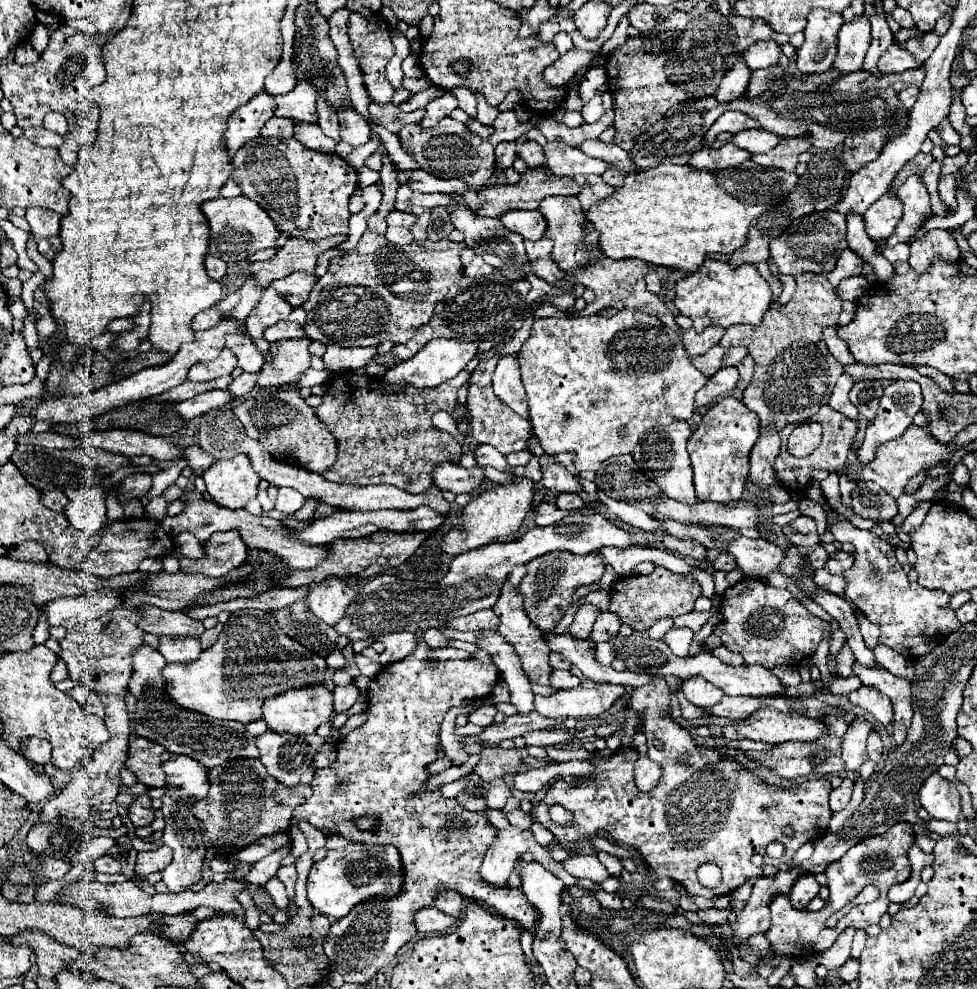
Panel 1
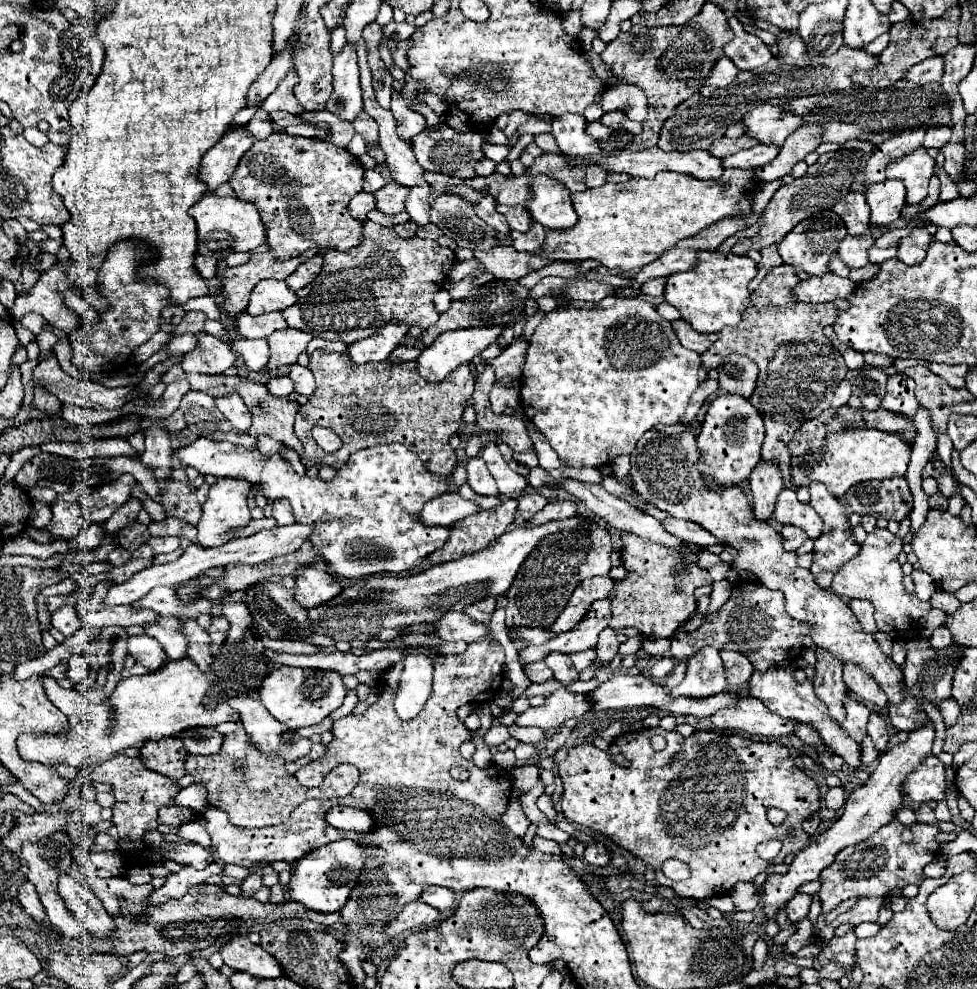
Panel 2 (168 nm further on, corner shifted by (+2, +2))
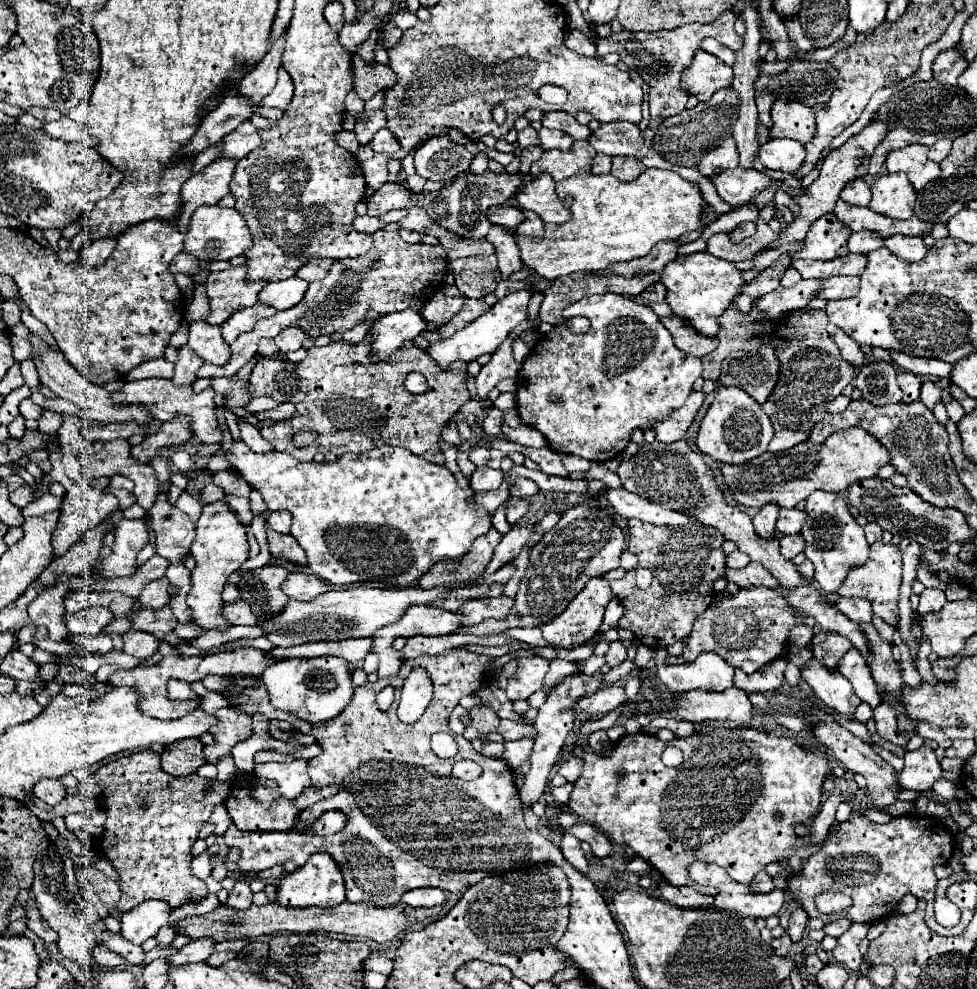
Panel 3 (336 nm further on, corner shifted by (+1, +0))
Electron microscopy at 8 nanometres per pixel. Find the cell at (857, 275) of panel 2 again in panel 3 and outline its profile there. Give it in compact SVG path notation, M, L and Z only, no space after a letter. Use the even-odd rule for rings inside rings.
M830 277L826 281L822 281L822 287L818 289L818 297L820 299L846 299L856 295L860 277L856 277L852 281L852 277Z

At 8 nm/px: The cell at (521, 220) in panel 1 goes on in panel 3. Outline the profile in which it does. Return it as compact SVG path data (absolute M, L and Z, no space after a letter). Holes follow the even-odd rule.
M512 203L500 205L500 207L490 207L486 211L486 217L490 219L492 225L500 225L500 227L508 227L508 229L516 229L526 219L522 209L518 209Z

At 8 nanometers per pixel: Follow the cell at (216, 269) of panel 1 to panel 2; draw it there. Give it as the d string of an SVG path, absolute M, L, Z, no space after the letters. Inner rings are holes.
M197 255L197 257L195 257L195 269L201 273L203 279L215 277L215 275L217 275L217 257Z

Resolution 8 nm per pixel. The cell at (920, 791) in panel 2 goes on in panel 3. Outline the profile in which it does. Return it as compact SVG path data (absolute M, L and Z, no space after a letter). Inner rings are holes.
M922 745L904 755L904 769L898 779L904 789L930 793L932 783L938 777L942 777L942 767L930 747Z

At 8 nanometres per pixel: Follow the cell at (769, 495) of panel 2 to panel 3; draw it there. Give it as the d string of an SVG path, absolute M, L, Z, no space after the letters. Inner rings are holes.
M764 505L754 517L756 533L764 539L772 539L776 533L776 527L774 527L776 519L778 519L778 507L776 505Z

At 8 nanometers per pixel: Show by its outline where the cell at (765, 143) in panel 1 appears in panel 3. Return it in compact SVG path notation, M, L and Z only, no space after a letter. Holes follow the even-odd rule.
M732 137L724 139L724 143L720 147L716 147L714 151L710 151L696 167L708 179L712 179L712 175L716 175L718 171L738 167L738 149L736 149L734 139Z

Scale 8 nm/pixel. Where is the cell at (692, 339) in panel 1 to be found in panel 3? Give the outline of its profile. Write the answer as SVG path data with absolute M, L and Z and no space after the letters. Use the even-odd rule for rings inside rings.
M672 315L672 317L662 317L660 319L662 325L672 333L674 345L694 357L704 357L708 353L712 353L718 345L716 337L704 337L698 331L694 331L694 327L690 327L684 319Z

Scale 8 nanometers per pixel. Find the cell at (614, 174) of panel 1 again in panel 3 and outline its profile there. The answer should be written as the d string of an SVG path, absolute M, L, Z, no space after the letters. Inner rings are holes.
M618 155L612 159L612 175L622 179L622 181L636 179L644 171L646 171L646 167L642 165L640 160L634 157Z

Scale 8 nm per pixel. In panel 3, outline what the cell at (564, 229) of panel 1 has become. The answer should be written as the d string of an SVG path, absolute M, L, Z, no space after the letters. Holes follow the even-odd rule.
M542 173L538 177L522 175L522 187L516 193L516 201L522 209L530 209L540 215L544 223L564 223L570 219L568 201L560 199L554 191L556 183L550 175Z

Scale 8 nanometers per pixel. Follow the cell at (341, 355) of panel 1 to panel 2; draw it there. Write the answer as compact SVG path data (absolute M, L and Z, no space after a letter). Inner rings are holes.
M387 323L387 327L381 329L379 333L349 345L347 353L349 353L351 361L355 361L359 365L361 363L371 363L371 361L385 361L387 355L403 341L405 333L407 333L405 325Z

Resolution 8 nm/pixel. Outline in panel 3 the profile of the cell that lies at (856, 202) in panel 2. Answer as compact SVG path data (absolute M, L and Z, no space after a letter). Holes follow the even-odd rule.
M852 179L844 189L842 189L842 195L840 195L846 203L850 205L862 205L862 207L868 207L870 203L870 189L866 185L864 179Z

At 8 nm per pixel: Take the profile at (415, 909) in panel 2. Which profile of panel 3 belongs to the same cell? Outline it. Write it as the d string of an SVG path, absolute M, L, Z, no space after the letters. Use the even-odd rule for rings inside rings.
M342 901L338 907L306 907L306 909L288 909L278 903L268 905L252 905L244 911L230 909L226 905L220 905L218 909L202 915L202 917L190 917L180 921L174 929L182 935L190 935L192 939L200 937L214 937L216 941L230 941L230 939L256 939L260 935L278 933L278 931L290 931L290 933L312 933L312 931L324 931L324 933L346 933L352 937L368 937L376 943L386 943L400 935L402 931L408 931L414 923L424 921L429 917L436 917L440 914L442 906L431 909L408 907L404 903L392 905L392 907L374 907L368 903L348 903Z

